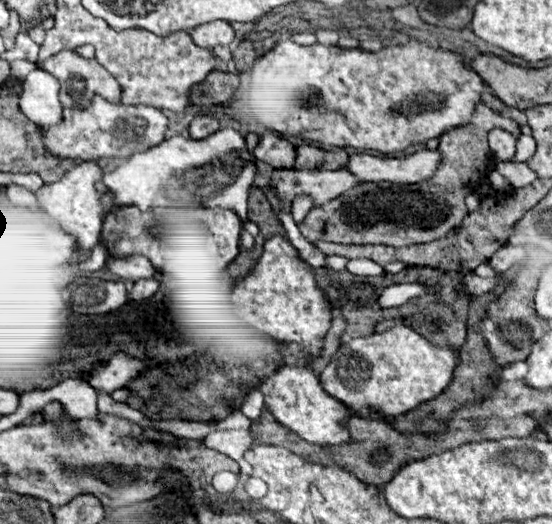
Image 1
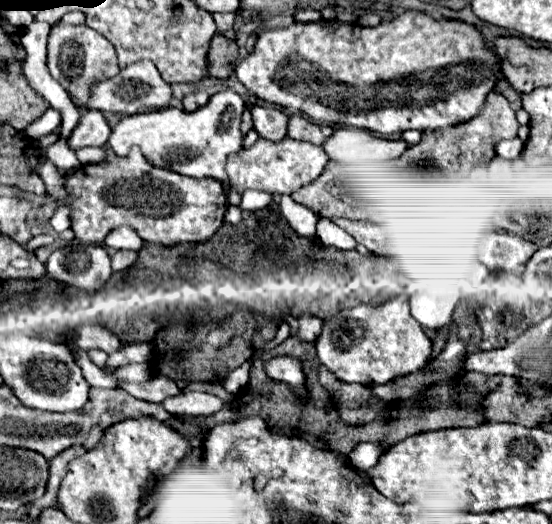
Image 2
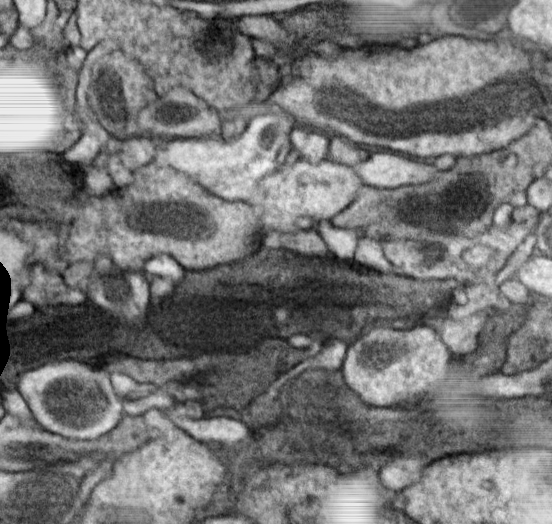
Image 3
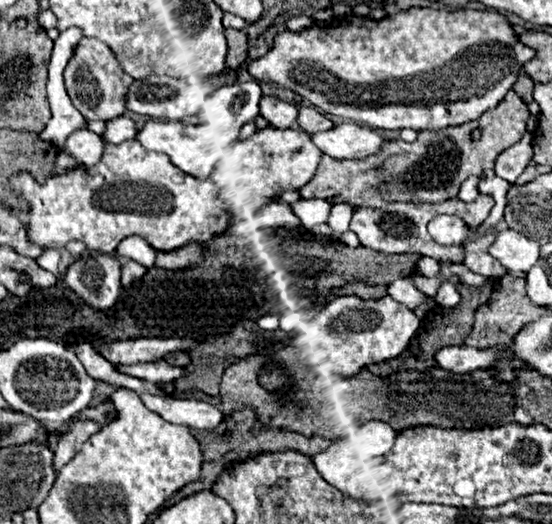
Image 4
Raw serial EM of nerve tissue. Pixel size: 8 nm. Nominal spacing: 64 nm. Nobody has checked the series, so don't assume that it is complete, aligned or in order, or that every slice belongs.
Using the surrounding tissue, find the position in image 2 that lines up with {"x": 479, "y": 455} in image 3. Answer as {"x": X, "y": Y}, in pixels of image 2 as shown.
{"x": 453, "y": 432}

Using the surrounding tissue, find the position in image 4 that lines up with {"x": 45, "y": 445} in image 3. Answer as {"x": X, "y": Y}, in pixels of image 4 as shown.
{"x": 15, "y": 424}

